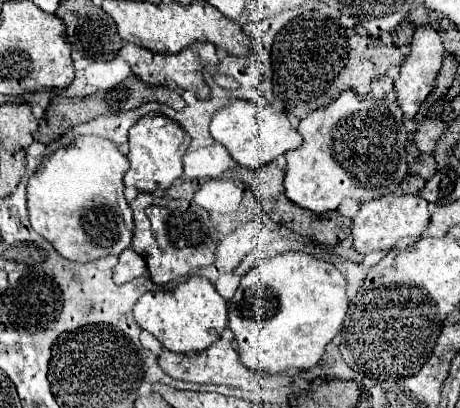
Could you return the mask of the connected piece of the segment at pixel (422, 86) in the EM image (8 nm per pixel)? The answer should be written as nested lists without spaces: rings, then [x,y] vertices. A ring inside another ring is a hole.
[[[422,26],[422,28],[418,28],[414,32],[414,38],[412,38],[410,46],[412,46],[412,50],[410,50],[408,58],[404,60],[404,64],[400,68],[400,76],[394,82],[394,88],[396,88],[396,102],[402,108],[404,118],[414,120],[418,116],[418,112],[420,112],[422,102],[426,100],[426,96],[434,88],[434,82],[436,82],[436,76],[440,72],[442,58],[444,58],[444,46],[442,46],[438,28],[434,28],[434,26]]]

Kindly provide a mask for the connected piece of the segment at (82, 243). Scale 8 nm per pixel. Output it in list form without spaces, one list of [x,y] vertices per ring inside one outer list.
[[[84,136],[82,144],[74,146],[62,146],[52,156],[44,158],[42,166],[36,170],[36,174],[28,180],[28,212],[30,212],[30,224],[32,228],[48,240],[54,250],[64,256],[70,262],[94,262],[98,258],[120,254],[124,248],[132,242],[132,210],[126,204],[126,198],[122,194],[124,184],[122,178],[126,170],[130,168],[128,158],[120,154],[120,150],[96,136]]]

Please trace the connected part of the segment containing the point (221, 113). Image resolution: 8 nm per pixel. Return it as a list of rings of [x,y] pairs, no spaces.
[[[234,100],[230,106],[220,108],[212,118],[210,132],[212,138],[228,150],[234,162],[246,168],[262,168],[274,162],[280,154],[296,150],[302,144],[300,134],[292,128],[284,112],[274,112],[270,104],[258,106],[248,100]]]

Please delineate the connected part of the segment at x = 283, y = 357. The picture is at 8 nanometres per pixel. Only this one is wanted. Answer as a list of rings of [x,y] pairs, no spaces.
[[[286,252],[262,260],[258,266],[252,266],[246,272],[246,276],[240,280],[240,288],[228,304],[228,328],[234,332],[240,362],[246,368],[266,374],[284,374],[286,370],[310,370],[322,360],[326,344],[340,332],[346,310],[346,278],[340,270],[314,256]]]

